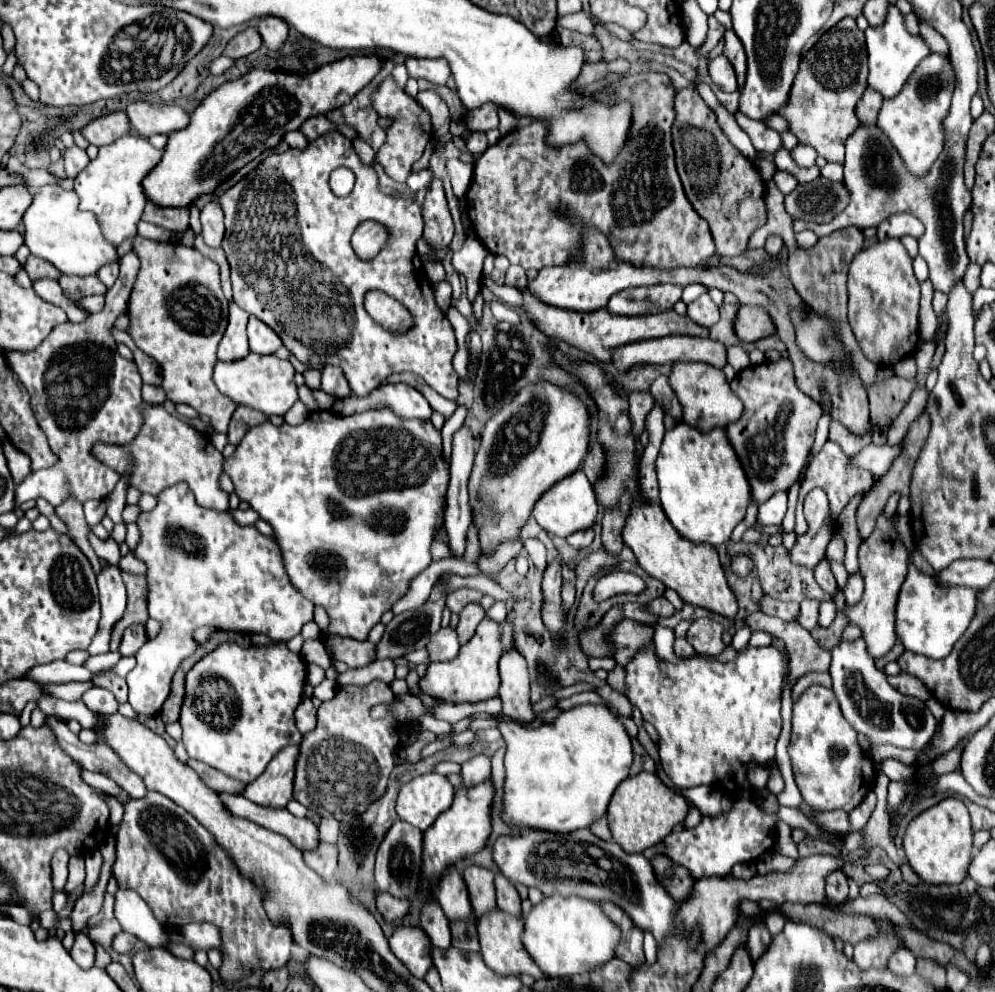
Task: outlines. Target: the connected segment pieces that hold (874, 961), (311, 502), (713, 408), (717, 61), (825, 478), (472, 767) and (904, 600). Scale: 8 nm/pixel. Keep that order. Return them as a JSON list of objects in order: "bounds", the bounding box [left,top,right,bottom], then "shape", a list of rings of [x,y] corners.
[{"bounds":[853,919,903,969],"shape":[[[873,919],[877,925],[877,935],[867,937],[855,945],[855,957],[853,961],[861,969],[885,969],[889,963],[889,957],[899,951],[903,945],[903,939],[899,937],[897,927],[889,919]]]},{"bounds":[223,409,449,639],"shape":[[[387,409],[349,417],[313,411],[295,427],[287,423],[275,427],[265,421],[247,431],[223,469],[233,479],[239,499],[247,501],[273,527],[275,539],[283,547],[291,583],[329,613],[331,627],[327,633],[367,639],[371,627],[407,591],[409,581],[431,563],[429,545],[443,523],[449,467],[441,457],[441,433],[429,421],[401,419]]]},{"bounds":[669,363,743,431],"shape":[[[673,363],[669,375],[671,387],[683,405],[683,421],[699,431],[711,431],[713,427],[727,427],[743,413],[741,399],[731,391],[725,373],[707,363]]]},{"bounds":[709,55,737,93],"shape":[[[719,55],[719,57],[709,61],[709,77],[723,91],[727,91],[727,93],[737,91],[735,71],[733,71],[733,67],[731,67],[731,63],[729,63],[729,59],[725,55]]]},{"bounds":[795,441,873,535],"shape":[[[827,441],[821,449],[821,453],[811,461],[809,469],[807,469],[807,475],[805,475],[805,481],[801,485],[801,491],[799,491],[799,501],[797,501],[797,525],[795,525],[795,531],[797,535],[805,533],[807,531],[807,523],[805,523],[805,517],[803,517],[803,497],[811,491],[811,489],[823,489],[829,497],[829,503],[831,503],[831,511],[833,515],[837,517],[841,513],[841,509],[849,503],[849,499],[859,493],[859,491],[869,491],[873,487],[873,475],[865,469],[859,469],[859,467],[849,467],[847,465],[847,455],[841,451],[839,445]]]},{"bounds":[461,753,491,787],"shape":[[[485,753],[473,755],[469,761],[463,763],[461,775],[463,775],[467,787],[475,787],[479,783],[489,781],[491,779],[491,757]]]},{"bounds":[895,515,975,659],"shape":[[[898,515],[896,521],[898,536],[908,551],[908,571],[905,583],[899,591],[895,609],[895,633],[907,651],[921,653],[931,659],[943,659],[953,649],[955,641],[965,633],[969,621],[975,615],[975,589],[969,587],[941,587],[935,577],[921,573],[912,561],[915,549],[915,535],[909,515]]]}]

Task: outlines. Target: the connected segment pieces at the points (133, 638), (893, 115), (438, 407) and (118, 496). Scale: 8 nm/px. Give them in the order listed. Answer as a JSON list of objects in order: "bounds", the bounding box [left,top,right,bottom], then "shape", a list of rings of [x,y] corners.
[{"bounds":[119,625,147,657],"shape":[[[143,625],[127,627],[125,633],[123,633],[123,639],[121,639],[121,645],[119,645],[121,657],[135,655],[143,647],[145,641],[147,641],[147,637],[145,637],[145,627]]]},{"bounds":[877,53,955,179],"shape":[[[931,53],[915,67],[903,91],[895,99],[883,101],[883,107],[879,111],[877,127],[887,135],[891,145],[897,149],[903,165],[907,167],[907,173],[917,179],[929,173],[929,169],[933,167],[935,159],[943,149],[941,121],[949,111],[953,85],[955,85],[955,75],[951,61],[943,55]]]},{"bounds":[387,373,457,417],"shape":[[[399,373],[399,375],[393,375],[391,379],[387,379],[387,383],[397,383],[397,381],[405,381],[407,385],[413,385],[427,401],[429,401],[429,405],[433,407],[433,411],[437,411],[437,413],[441,413],[443,417],[451,417],[453,413],[455,413],[455,409],[457,409],[457,403],[455,401],[449,401],[449,399],[443,399],[437,391],[431,391],[431,387],[427,387],[425,383],[423,383],[423,379],[419,379],[417,375],[413,375],[413,373]]]},{"bounds":[105,479,127,523],"shape":[[[123,479],[115,485],[113,493],[105,499],[107,503],[107,515],[111,517],[113,523],[123,523],[121,519],[121,511],[125,507],[125,491],[127,491],[127,483],[123,483]]]}]

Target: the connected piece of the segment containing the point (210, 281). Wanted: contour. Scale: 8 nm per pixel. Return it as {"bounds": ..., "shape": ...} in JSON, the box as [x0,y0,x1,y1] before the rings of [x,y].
{"bounds":[129,237,235,433],"shape":[[[135,237],[133,241],[133,253],[137,253],[141,267],[137,273],[137,281],[129,299],[129,335],[133,337],[135,345],[157,361],[161,367],[163,383],[167,397],[173,403],[187,403],[199,413],[205,413],[211,417],[211,425],[215,431],[225,433],[231,413],[235,411],[235,403],[227,399],[225,395],[219,395],[215,383],[213,383],[213,365],[217,359],[217,345],[225,333],[227,327],[227,307],[229,301],[225,299],[219,283],[219,265],[211,261],[209,257],[203,257],[197,249],[185,247],[181,243],[159,243],[145,237]]]}

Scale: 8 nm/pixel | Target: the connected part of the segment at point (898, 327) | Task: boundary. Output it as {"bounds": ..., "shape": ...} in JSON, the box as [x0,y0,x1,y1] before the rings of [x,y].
{"bounds":[847,239,919,367],"shape":[[[885,239],[885,241],[875,243],[873,247],[859,251],[851,263],[851,269],[849,269],[847,289],[849,289],[847,319],[849,319],[849,325],[853,329],[853,335],[861,347],[863,355],[879,367],[889,367],[891,363],[895,363],[895,359],[899,359],[899,355],[907,357],[907,351],[911,351],[911,347],[915,347],[915,339],[919,337],[919,329],[917,329],[919,281],[913,273],[911,257],[907,255],[901,241],[899,239]]]}

